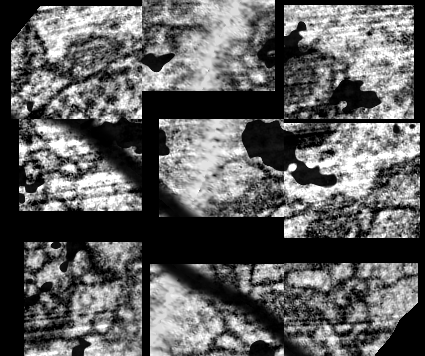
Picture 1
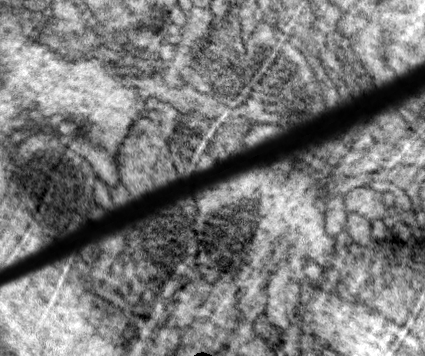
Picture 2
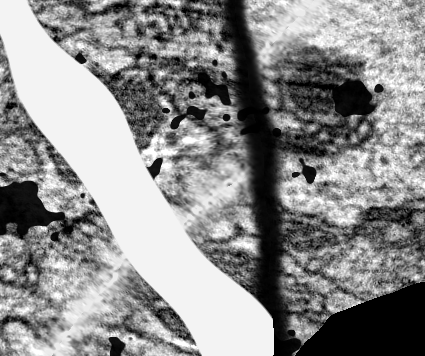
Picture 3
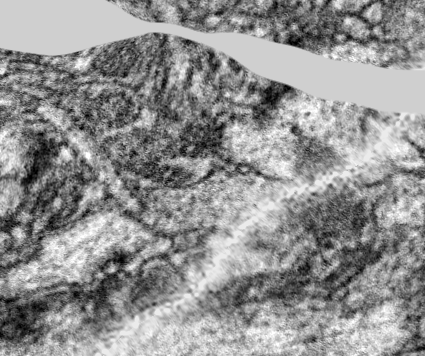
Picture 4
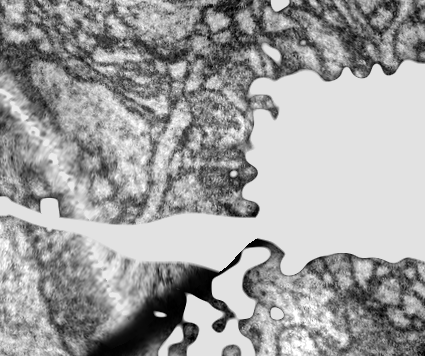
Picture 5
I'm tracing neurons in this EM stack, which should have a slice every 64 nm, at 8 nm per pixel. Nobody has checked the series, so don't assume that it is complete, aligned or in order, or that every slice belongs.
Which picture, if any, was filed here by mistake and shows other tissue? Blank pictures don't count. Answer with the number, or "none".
none

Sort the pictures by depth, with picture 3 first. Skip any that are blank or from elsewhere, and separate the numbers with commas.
3, 1, 2, 4, 5

